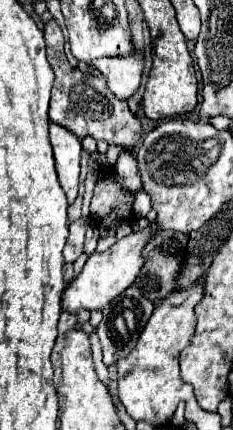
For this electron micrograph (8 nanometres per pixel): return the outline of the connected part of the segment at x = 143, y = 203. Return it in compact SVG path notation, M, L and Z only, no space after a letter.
M137 191L135 195L135 203L133 203L133 211L135 211L135 219L139 217L145 217L151 209L151 201L149 201L149 195L145 195L145 191Z

